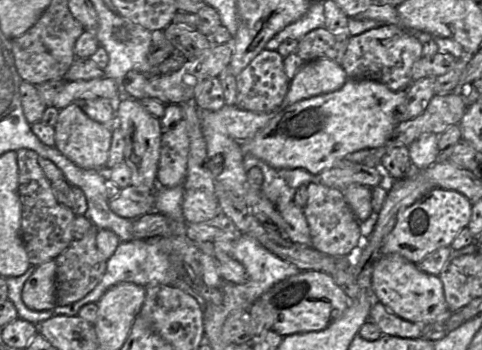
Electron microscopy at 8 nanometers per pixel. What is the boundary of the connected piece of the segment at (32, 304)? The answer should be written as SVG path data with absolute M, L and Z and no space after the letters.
M56 262L38 265L22 290L23 303L34 311L53 310L56 306Z

